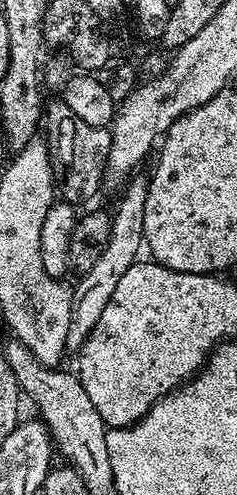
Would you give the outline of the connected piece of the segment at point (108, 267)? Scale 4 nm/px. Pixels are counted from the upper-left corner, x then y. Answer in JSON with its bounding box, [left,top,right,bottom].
[66,172,148,352]

